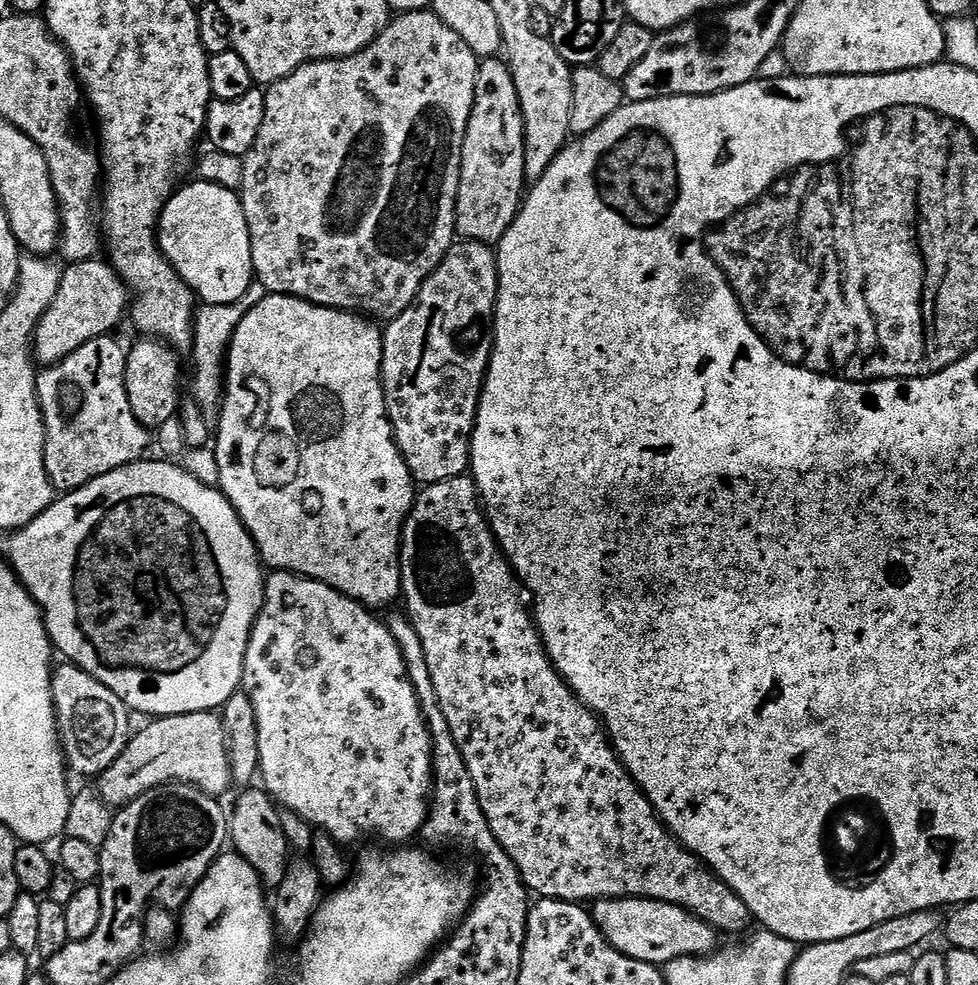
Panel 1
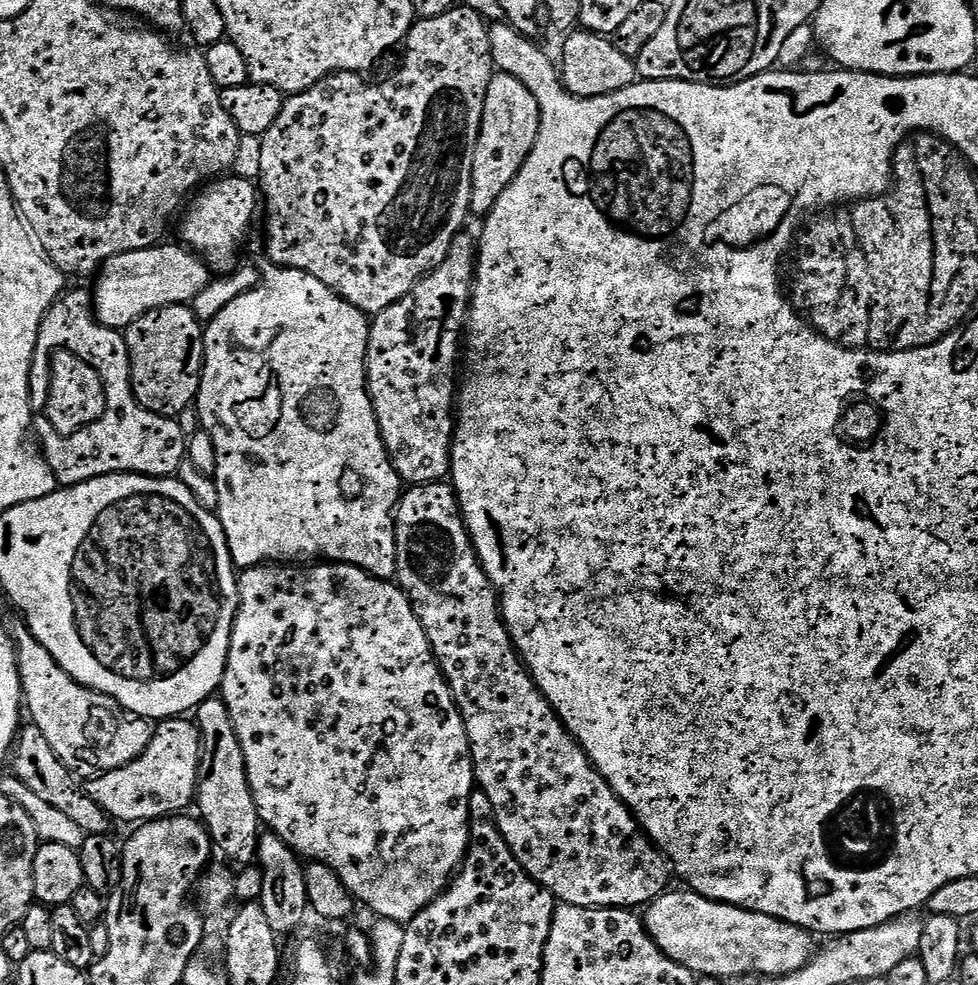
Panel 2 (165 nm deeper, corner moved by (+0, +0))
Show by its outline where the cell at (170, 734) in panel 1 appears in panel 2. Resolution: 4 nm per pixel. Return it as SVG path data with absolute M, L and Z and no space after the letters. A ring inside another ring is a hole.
M168 717L153 729L151 742L138 759L87 781L87 793L115 821L141 824L185 811L195 801L200 776L199 725L187 717Z

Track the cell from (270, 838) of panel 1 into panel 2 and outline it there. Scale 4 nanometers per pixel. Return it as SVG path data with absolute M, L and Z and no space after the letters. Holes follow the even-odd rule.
M316 562L311 566L257 566L243 569L238 579L240 610L236 613L236 625L232 627L228 665L224 667L222 699L230 710L244 750L248 781L261 821L267 827L269 824L281 836L260 836L258 867L264 873L264 886L260 889L258 903L269 916L269 924L277 934L294 931L303 922L304 915L309 915L305 865L300 864L299 858L292 853L293 848L294 851L309 856L309 861L333 868L361 905L388 904L387 919L407 925L423 908L430 906L443 894L464 863L472 838L468 800L478 788L472 747L460 707L452 697L448 679L436 661L430 638L426 636L412 600L399 583L380 580L353 564Z

